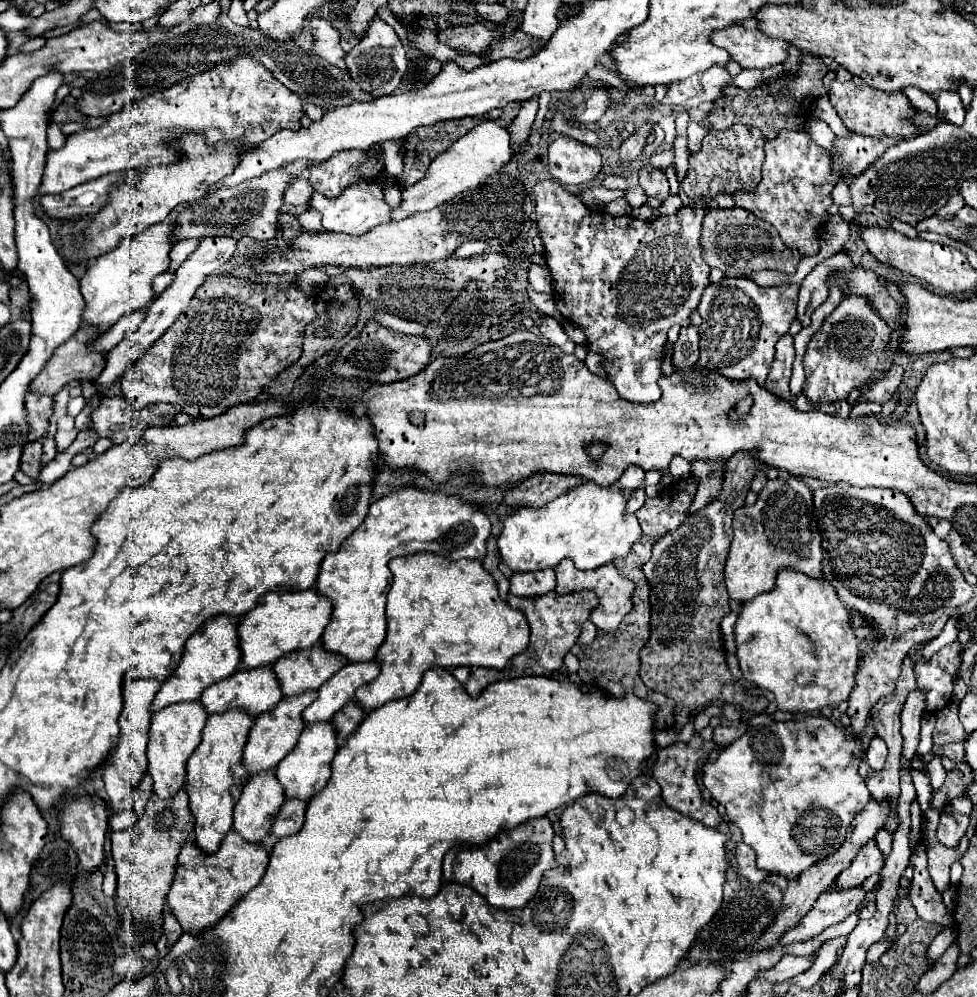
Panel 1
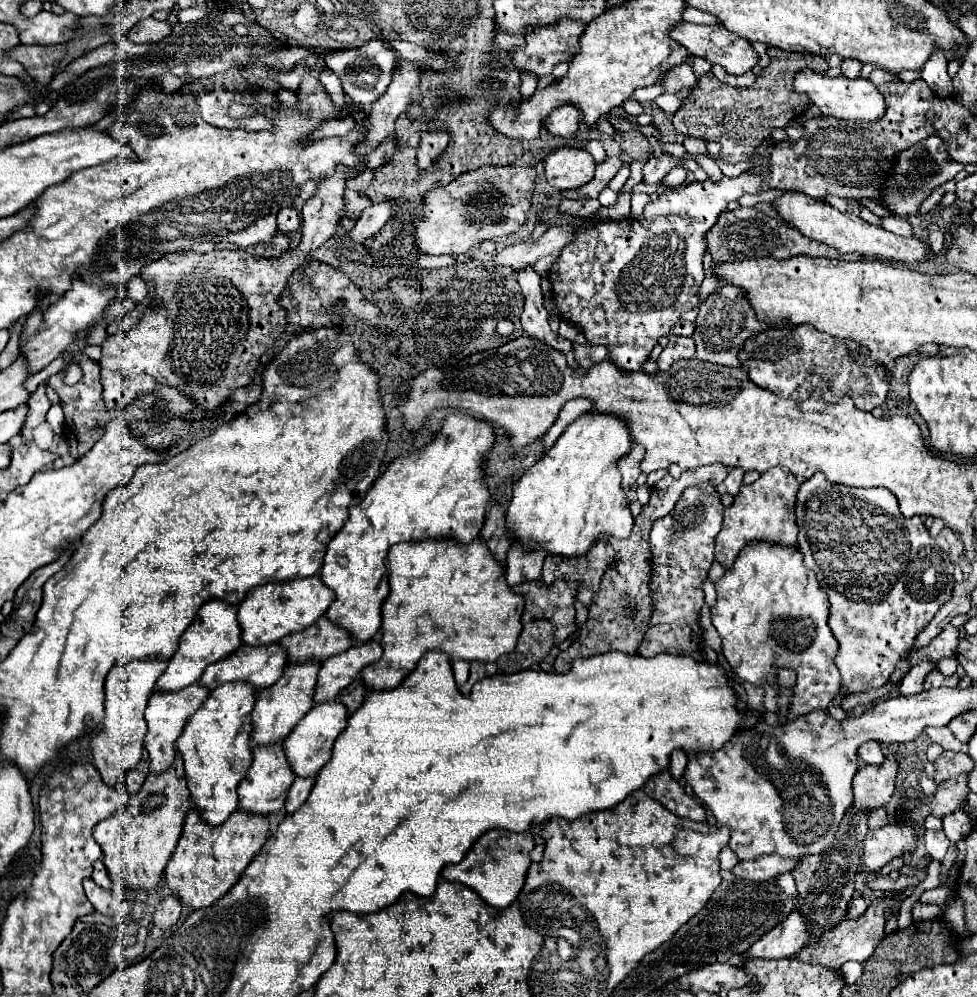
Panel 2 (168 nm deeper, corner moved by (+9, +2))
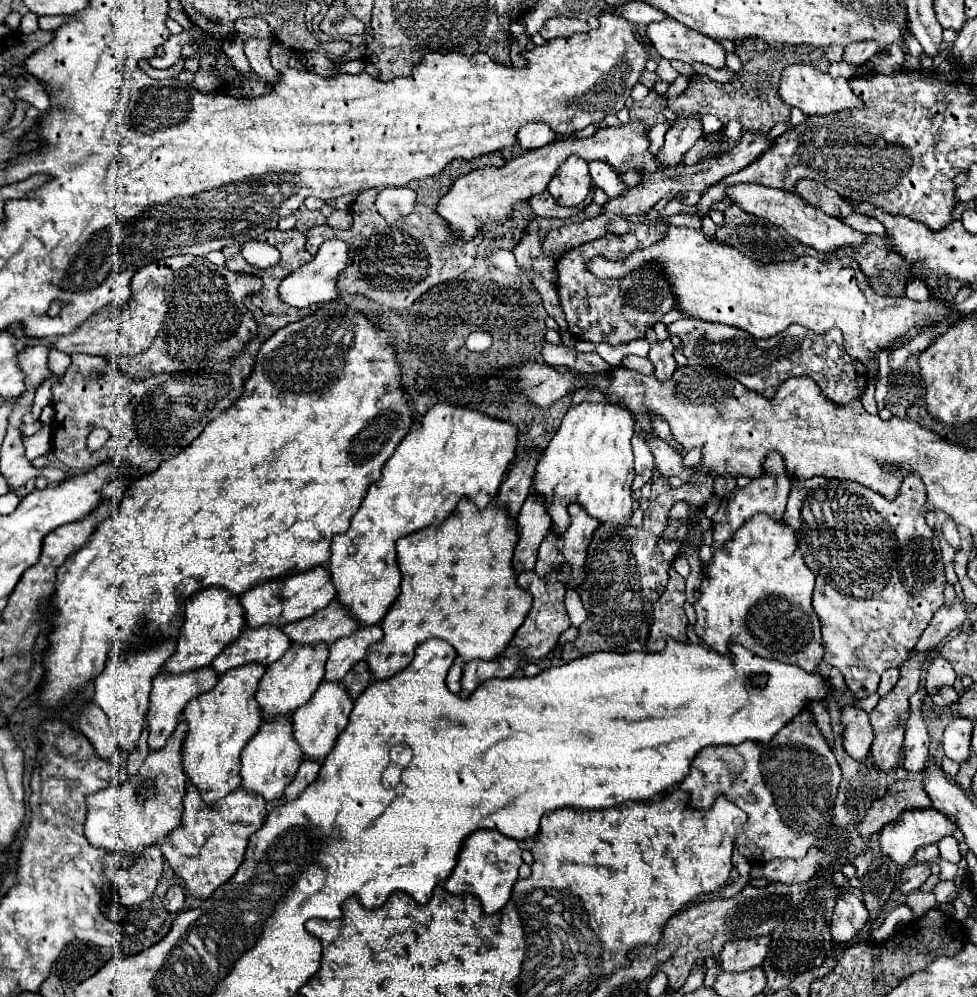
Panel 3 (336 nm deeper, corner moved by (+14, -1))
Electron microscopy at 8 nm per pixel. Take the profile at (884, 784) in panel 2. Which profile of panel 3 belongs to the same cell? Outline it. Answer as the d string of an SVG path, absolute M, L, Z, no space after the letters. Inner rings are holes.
M911 653L907 663L901 665L901 679L899 679L899 683L889 691L889 695L879 699L877 707L869 715L873 731L875 731L875 741L871 745L871 757L873 757L873 765L875 765L877 771L893 773L895 765L899 765L899 753L901 753L901 747L903 747L905 721L907 721L907 715L909 715L909 697L913 693L917 693L917 689L919 689L919 675L921 675L921 667L923 667L925 659L929 659L929 653L925 653L925 655Z

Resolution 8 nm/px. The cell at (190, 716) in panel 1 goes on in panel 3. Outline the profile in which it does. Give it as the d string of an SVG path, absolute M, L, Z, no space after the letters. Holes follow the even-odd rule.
M203 667L201 671L191 671L191 673L181 673L181 675L169 675L169 673L159 673L155 679L153 679L153 689L151 689L151 707L147 711L147 723L149 723L149 749L151 751L159 751L161 747L165 747L165 741L169 739L169 735L175 731L177 723L179 723L179 717L185 709L185 705L209 691L213 685L217 683L217 677L213 675L213 669L211 667Z

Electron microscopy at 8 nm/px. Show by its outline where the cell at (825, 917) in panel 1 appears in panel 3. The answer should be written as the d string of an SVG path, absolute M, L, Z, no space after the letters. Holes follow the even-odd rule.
M771 937L741 939L727 943L719 957L723 963L723 971L749 971L755 967L763 967L769 947L771 947Z

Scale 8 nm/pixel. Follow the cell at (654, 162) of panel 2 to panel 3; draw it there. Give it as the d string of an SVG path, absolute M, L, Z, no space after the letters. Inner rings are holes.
M677 119L665 135L665 145L659 149L657 159L661 169L677 167L683 155L693 147L693 143L703 135L701 123L695 119Z

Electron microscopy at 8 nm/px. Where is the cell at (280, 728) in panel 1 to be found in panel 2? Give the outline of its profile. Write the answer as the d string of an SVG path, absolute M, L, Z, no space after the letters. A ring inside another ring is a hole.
M286 664L282 676L278 682L274 682L266 692L258 692L256 706L252 712L252 742L254 744L276 744L286 740L286 736L294 730L294 726L306 716L306 712L314 706L314 688L316 688L316 678L318 678L318 668L320 664Z

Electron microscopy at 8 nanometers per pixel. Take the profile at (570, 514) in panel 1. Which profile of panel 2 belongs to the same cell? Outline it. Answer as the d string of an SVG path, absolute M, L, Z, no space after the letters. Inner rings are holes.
M586 412L514 484L508 528L524 548L544 548L558 556L584 556L600 536L628 538L634 526L630 500L622 490L618 462L630 452L632 436L620 416Z

